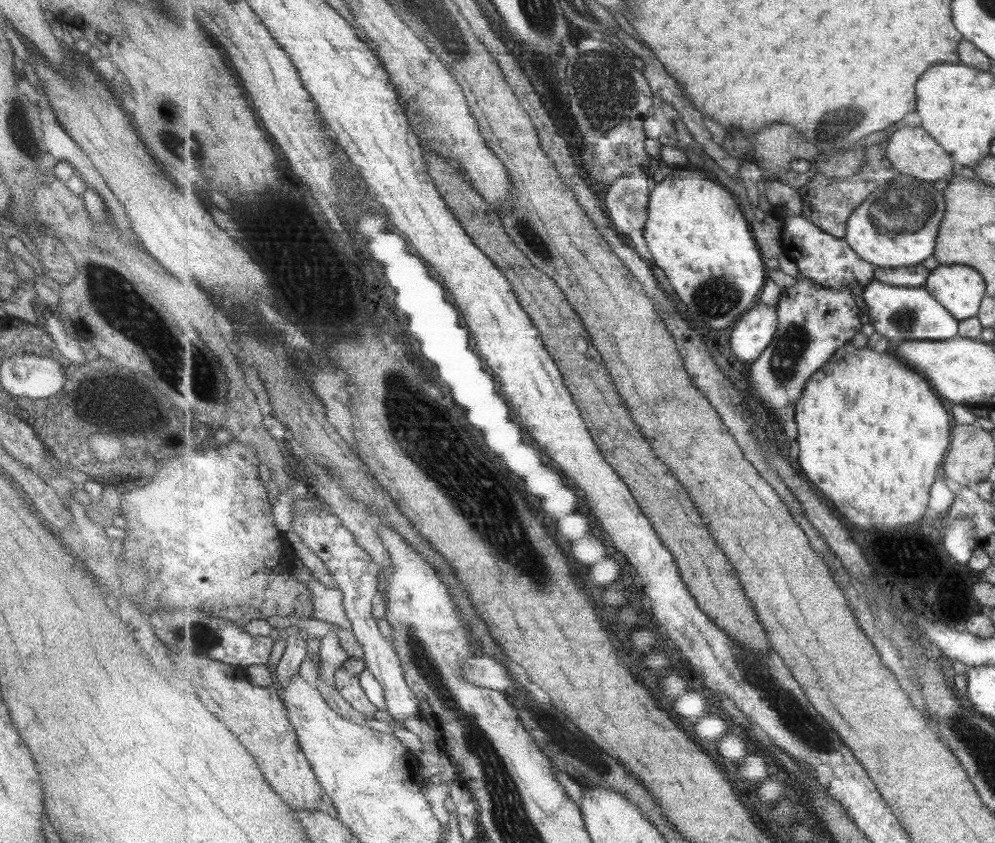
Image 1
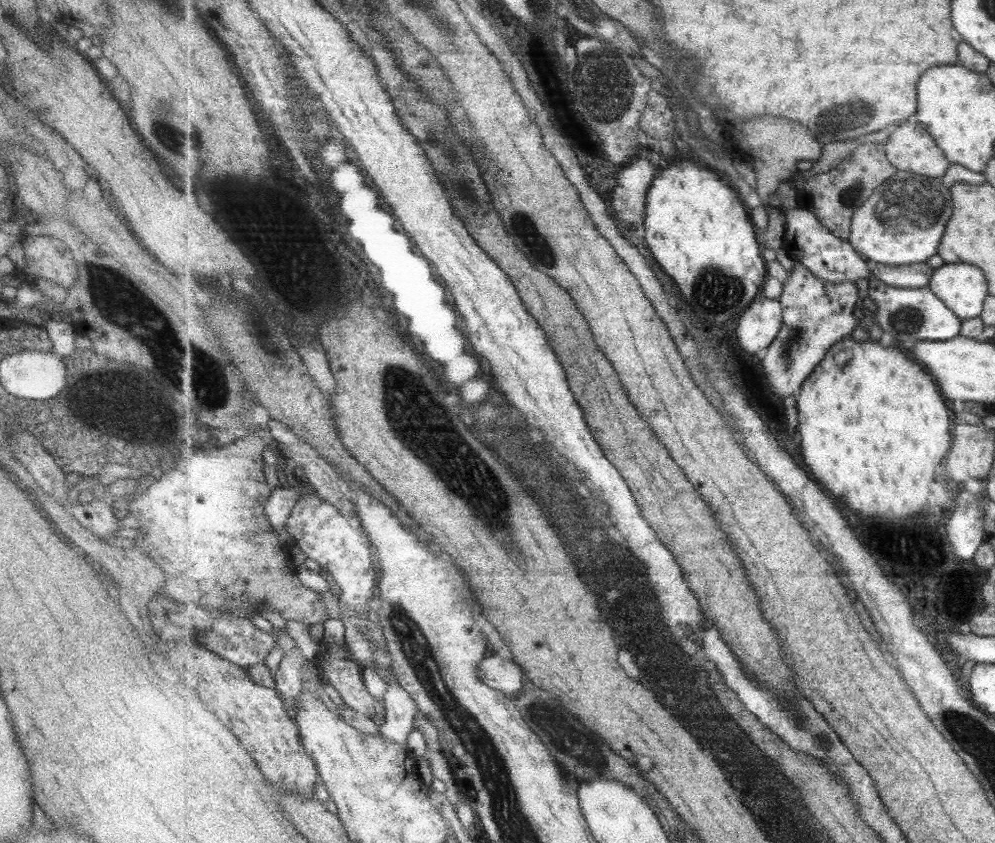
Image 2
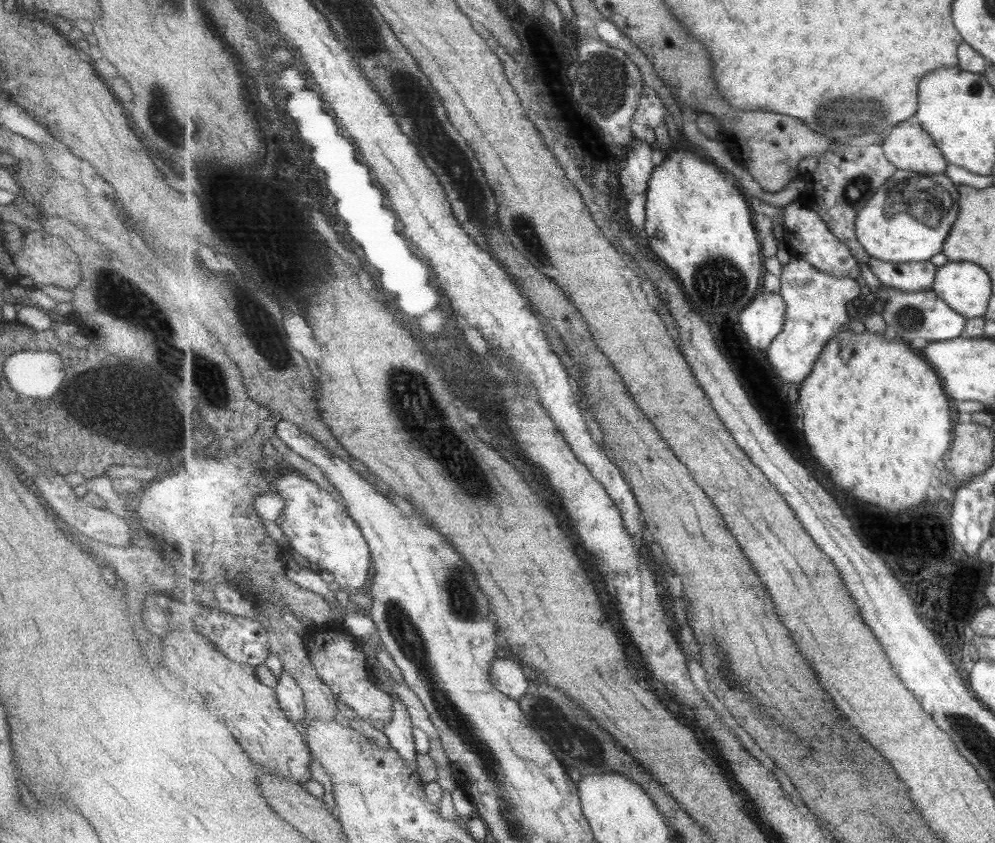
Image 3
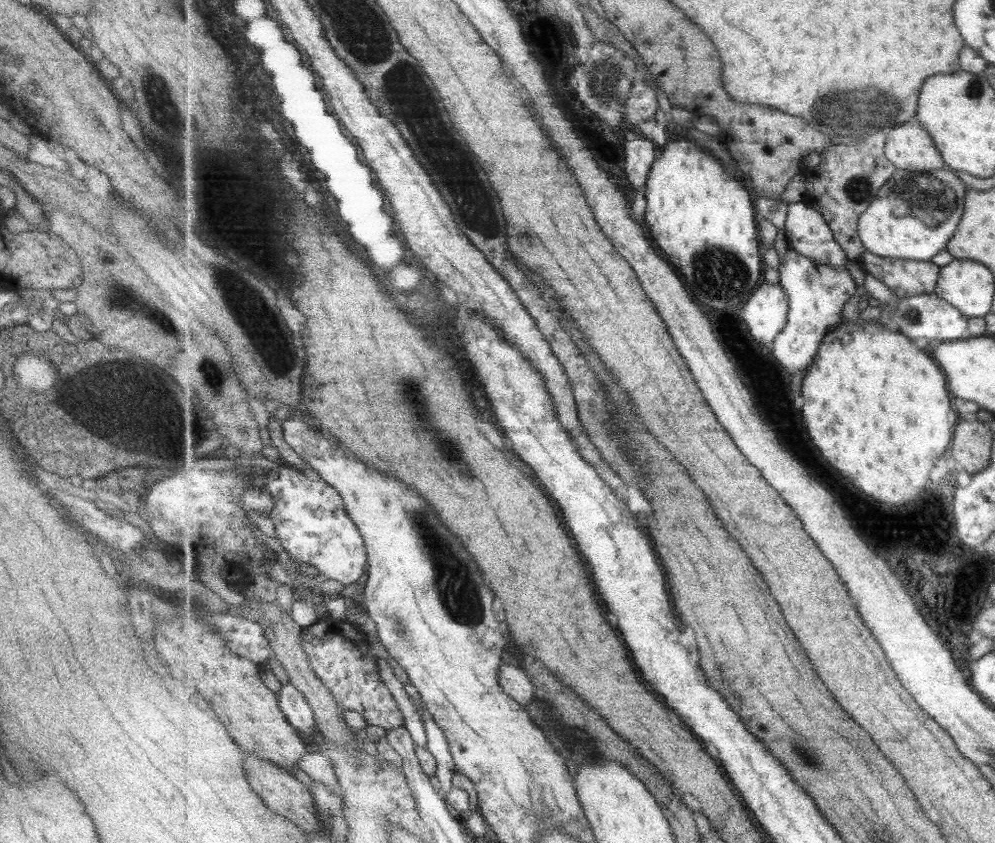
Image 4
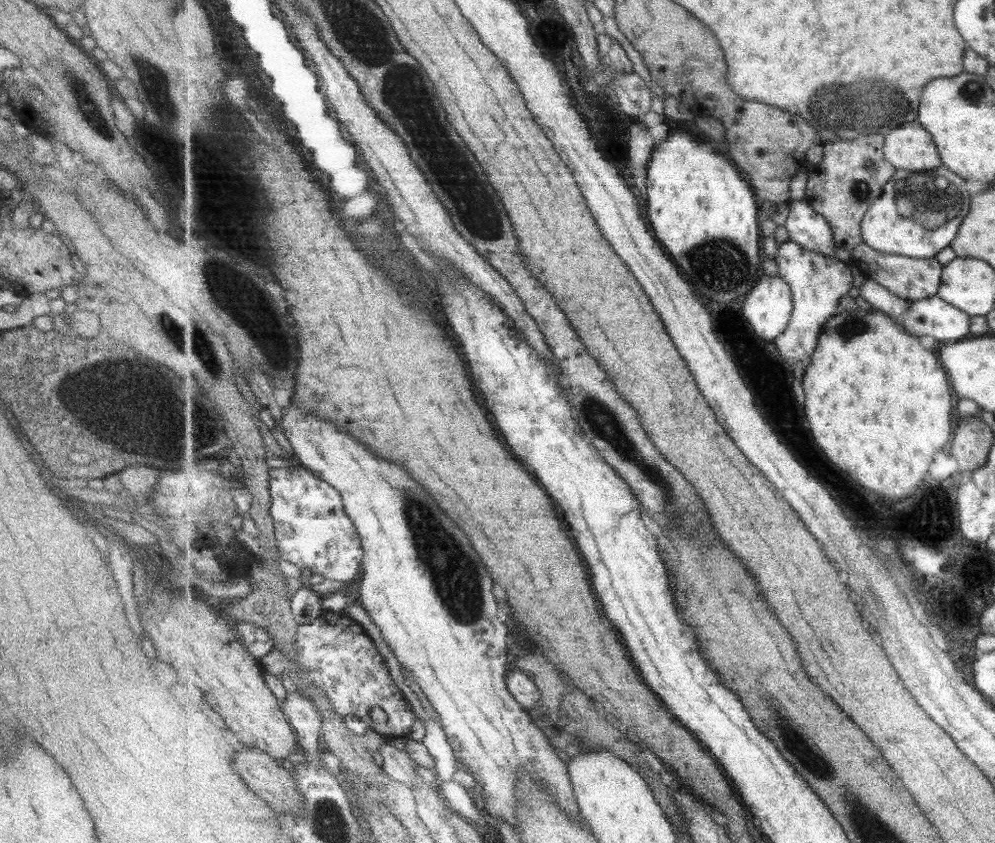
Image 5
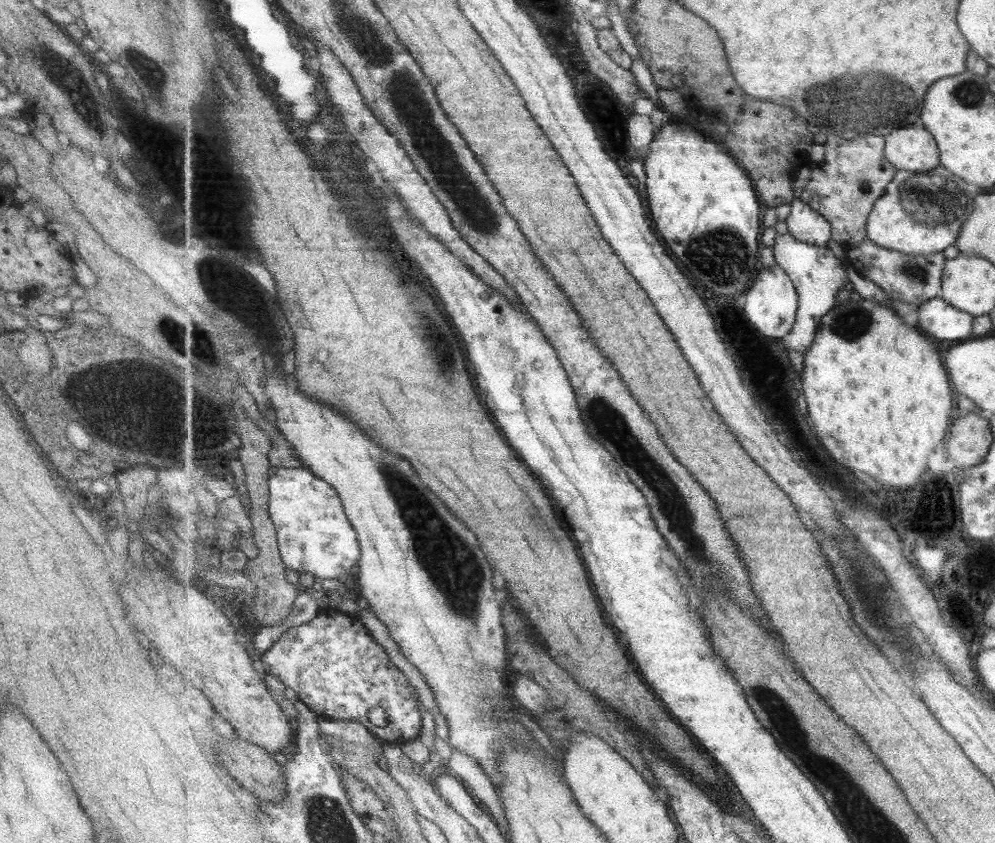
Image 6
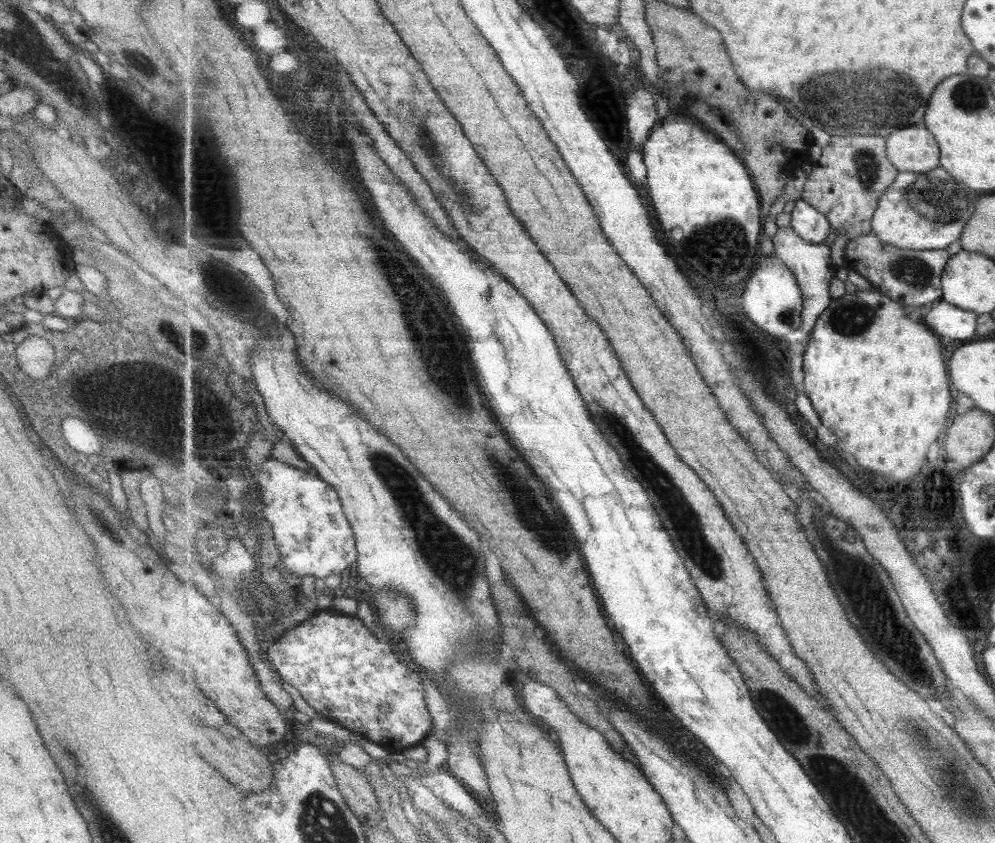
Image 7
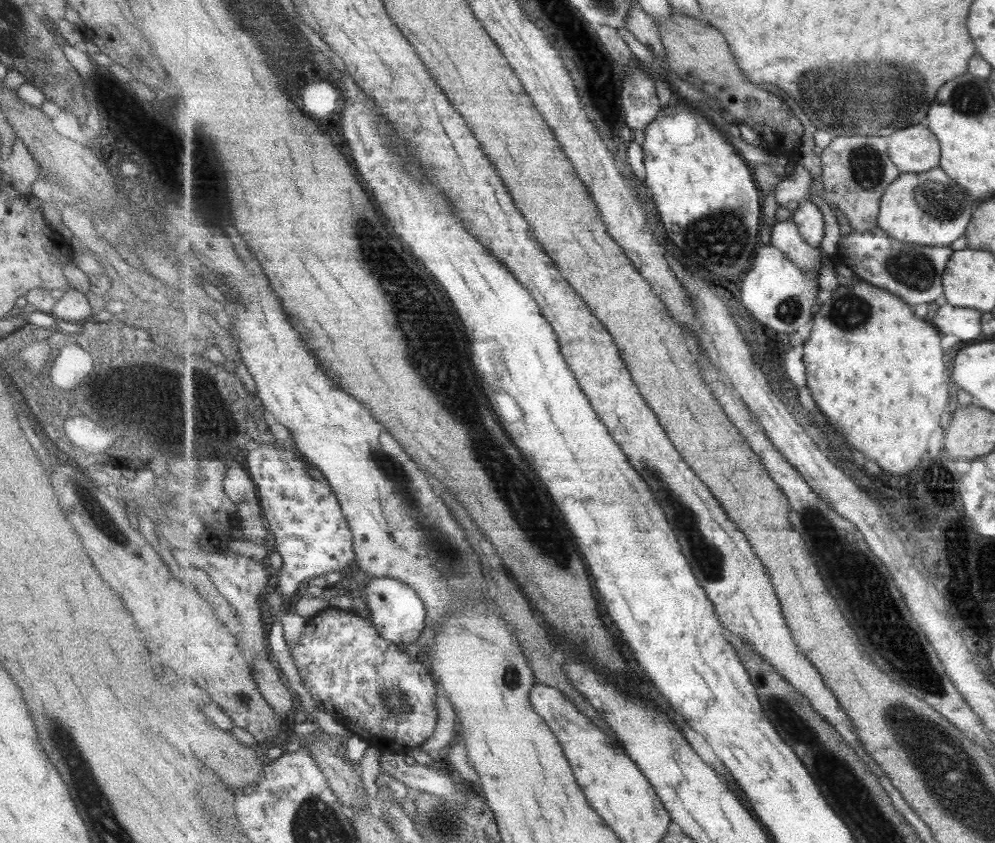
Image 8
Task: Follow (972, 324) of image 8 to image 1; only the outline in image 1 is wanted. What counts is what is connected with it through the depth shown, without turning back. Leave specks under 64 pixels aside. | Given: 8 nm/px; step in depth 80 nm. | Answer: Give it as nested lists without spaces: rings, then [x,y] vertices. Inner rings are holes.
[[[875,280],[863,293],[869,322],[876,332],[889,340],[893,352],[905,340],[946,341],[959,335],[957,320],[925,287],[897,287]]]

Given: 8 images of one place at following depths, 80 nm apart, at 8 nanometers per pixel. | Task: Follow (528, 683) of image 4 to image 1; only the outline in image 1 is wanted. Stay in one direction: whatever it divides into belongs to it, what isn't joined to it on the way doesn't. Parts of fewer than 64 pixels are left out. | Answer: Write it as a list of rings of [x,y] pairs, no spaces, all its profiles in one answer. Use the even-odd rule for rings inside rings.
[[[479,653],[467,657],[460,664],[460,671],[467,682],[483,688],[509,694],[513,688],[512,676],[504,664],[493,656]]]

